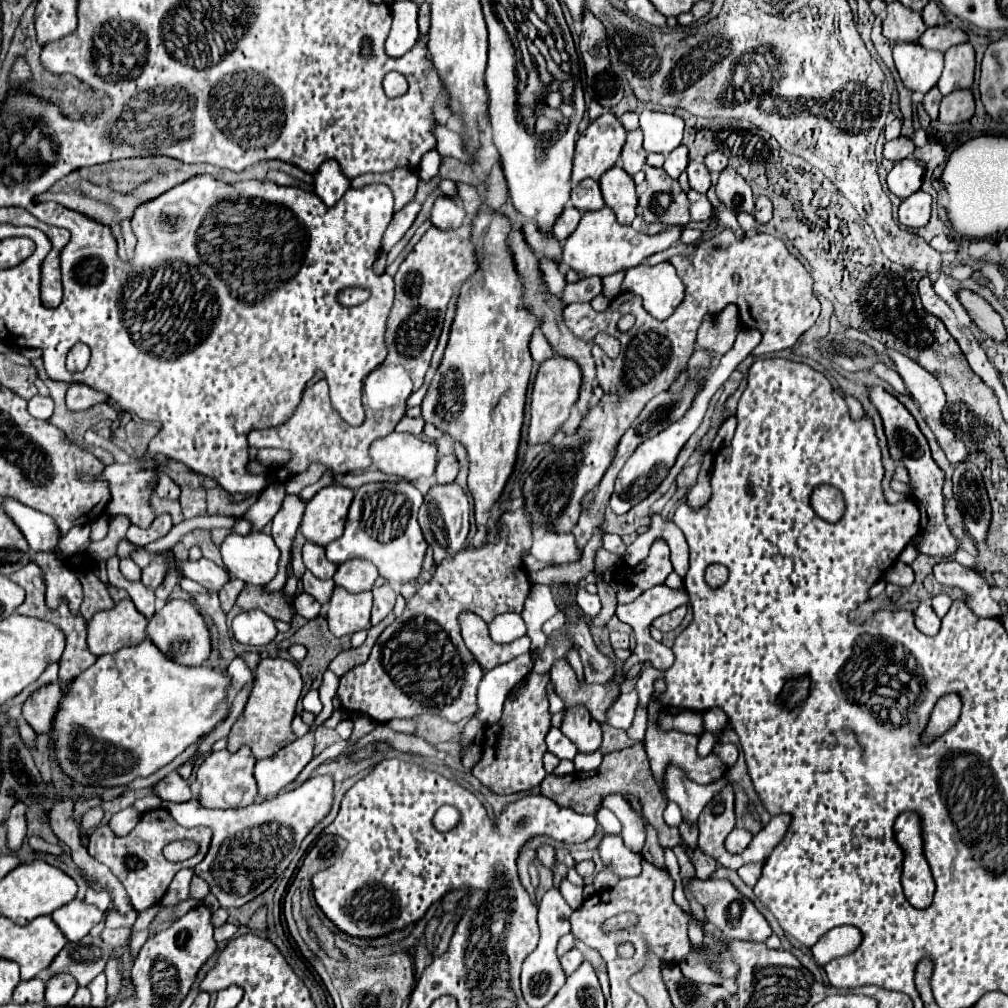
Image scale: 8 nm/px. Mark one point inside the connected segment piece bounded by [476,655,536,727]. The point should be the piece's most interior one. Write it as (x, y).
(496, 684)

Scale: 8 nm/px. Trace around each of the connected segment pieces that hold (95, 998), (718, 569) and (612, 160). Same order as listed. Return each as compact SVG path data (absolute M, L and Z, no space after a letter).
M100 973L96 979L92 979L88 989L92 993L92 1007L102 1007L106 1001L106 975Z
M710 565L706 569L706 583L710 587L722 587L728 579L728 569L724 565Z
M610 111L592 121L576 141L572 185L578 185L586 177L600 179L602 173L616 165L624 143L626 131Z

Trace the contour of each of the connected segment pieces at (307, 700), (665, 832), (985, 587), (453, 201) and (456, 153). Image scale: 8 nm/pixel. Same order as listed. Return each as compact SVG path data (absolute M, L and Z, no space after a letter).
M318 690L309 691L302 700L303 708L315 715L321 712L323 705L320 702Z
M636 743L634 747L622 749L622 751L614 751L604 755L602 765L594 771L588 773L570 773L564 777L558 775L546 775L546 779L540 783L540 793L554 799L560 807L570 807L578 813L596 813L598 807L602 807L604 797L612 795L612 793L620 793L620 795L634 795L640 801L642 807L642 815L648 821L648 825L652 825L658 833L658 843L662 847L674 847L676 843L680 843L680 835L676 829L670 829L664 819L662 819L662 811L666 807L666 799L662 795L660 785L656 783L656 779L652 777L650 765L648 765L648 757L644 751L642 743Z
M942 561L934 567L934 577L946 587L958 587L966 593L966 605L978 617L998 617L1000 607L990 597L990 585L976 569L968 569L956 561Z
M440 195L436 201L434 201L434 207L432 207L432 223L438 227L438 229L452 229L452 227L460 227L462 221L464 221L466 213L464 209L460 207L458 199L456 197L446 197L446 195Z
M436 125L434 137L436 137L436 143L438 143L436 149L438 149L440 155L448 155L448 157L456 157L456 159L462 159L466 163L472 163L472 157L464 151L464 141L458 133L448 129L446 125Z

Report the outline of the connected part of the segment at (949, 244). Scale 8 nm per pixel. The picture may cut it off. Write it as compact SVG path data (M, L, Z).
M938 235L930 241L930 245L940 251L940 253L948 253L948 251L956 251L956 243L948 237L948 235Z

